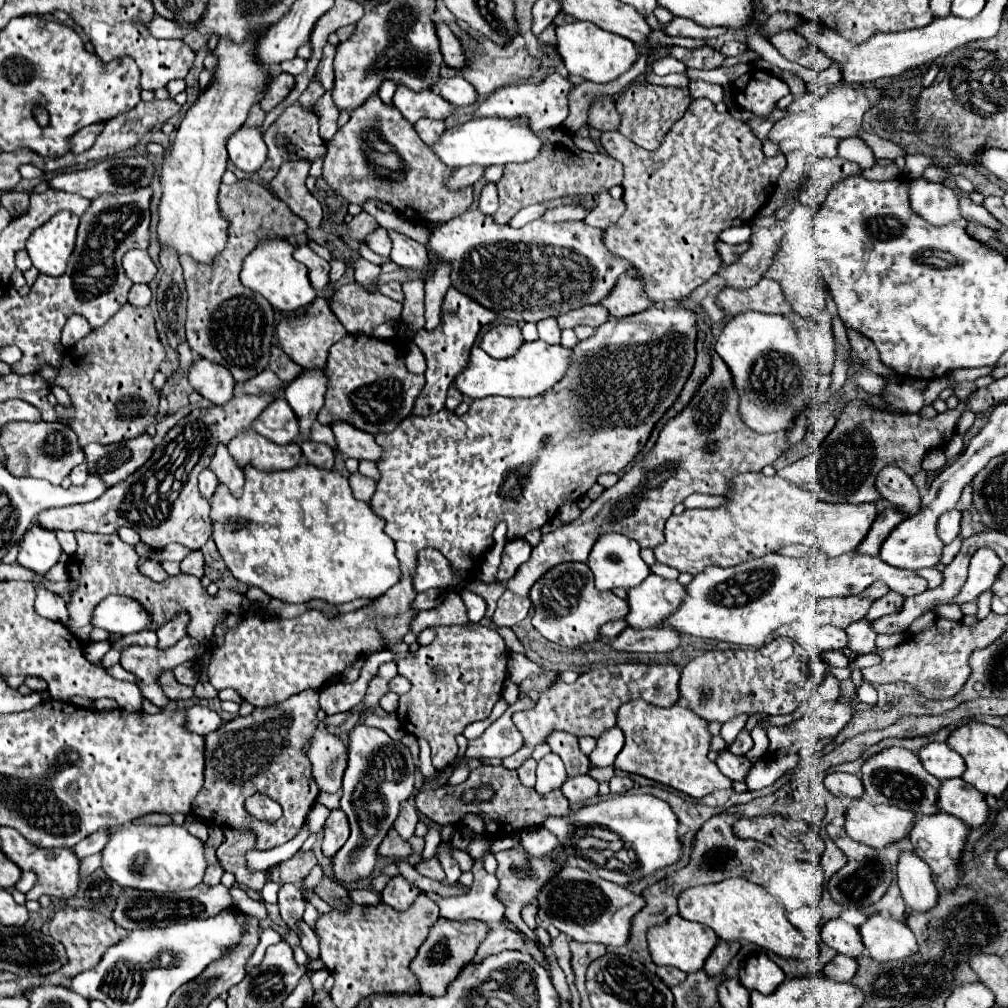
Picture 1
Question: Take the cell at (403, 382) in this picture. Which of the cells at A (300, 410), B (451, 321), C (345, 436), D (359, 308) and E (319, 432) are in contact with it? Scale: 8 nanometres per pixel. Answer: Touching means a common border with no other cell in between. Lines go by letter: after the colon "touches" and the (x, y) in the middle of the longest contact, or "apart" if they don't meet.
A: touches (324, 393)
B: touches (418, 394)
C: touches (353, 427)
D: touches (360, 334)
E: touches (322, 424)

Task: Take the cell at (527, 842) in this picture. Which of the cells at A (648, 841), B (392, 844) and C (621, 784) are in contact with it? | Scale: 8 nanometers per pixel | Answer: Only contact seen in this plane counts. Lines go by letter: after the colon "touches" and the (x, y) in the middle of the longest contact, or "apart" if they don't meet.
A: touches (546, 828)
B: apart
C: apart

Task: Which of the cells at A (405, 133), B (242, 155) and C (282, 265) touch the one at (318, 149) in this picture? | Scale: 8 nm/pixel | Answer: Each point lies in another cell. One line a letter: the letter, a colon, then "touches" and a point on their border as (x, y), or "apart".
A: touches (327, 150)
B: touches (267, 152)
C: apart

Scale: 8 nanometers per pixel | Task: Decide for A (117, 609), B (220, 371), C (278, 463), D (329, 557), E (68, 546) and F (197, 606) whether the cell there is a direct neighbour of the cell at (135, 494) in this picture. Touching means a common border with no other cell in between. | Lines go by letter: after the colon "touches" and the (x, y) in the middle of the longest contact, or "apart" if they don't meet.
A: apart
B: touches (225, 403)
C: touches (237, 435)
D: touches (211, 518)
E: touches (65, 531)
F: touches (95, 532)

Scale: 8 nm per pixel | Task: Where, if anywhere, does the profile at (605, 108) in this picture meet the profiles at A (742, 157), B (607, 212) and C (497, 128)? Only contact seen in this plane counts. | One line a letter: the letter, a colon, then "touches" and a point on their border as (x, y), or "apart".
A: touches (609, 131)
B: apart
C: apart

